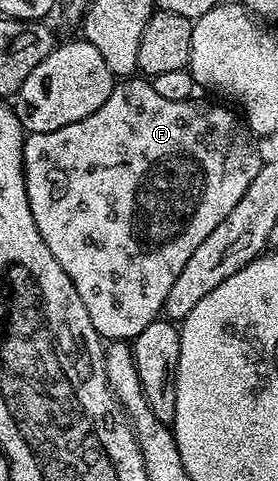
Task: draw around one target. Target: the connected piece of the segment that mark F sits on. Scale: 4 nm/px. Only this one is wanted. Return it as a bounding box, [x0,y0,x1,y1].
[24,77,262,341]

